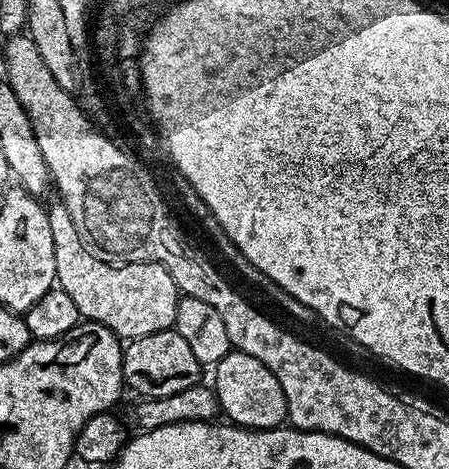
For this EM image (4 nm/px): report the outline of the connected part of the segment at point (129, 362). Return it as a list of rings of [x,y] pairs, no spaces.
[[[174,327],[159,330],[155,334],[143,334],[143,338],[128,341],[121,357],[125,388],[138,392],[136,395],[141,398],[167,398],[167,394],[179,394],[179,390],[187,390],[187,386],[195,386],[203,380],[203,365],[199,358],[195,358],[195,353],[191,351],[183,334],[179,334]]]

